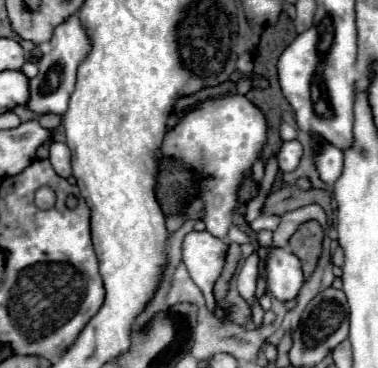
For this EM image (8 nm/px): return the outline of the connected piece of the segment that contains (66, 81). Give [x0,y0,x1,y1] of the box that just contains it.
[25,17,89,115]

